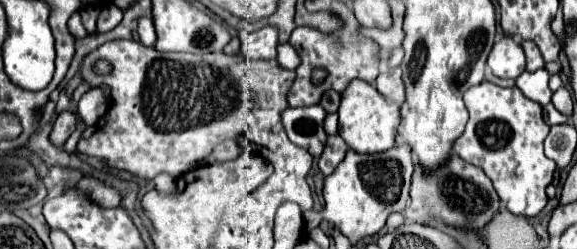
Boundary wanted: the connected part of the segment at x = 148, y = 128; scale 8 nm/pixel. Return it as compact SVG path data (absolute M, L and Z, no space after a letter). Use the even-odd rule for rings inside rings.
M121 39L107 41L89 53L83 59L81 75L93 87L111 87L111 107L97 121L93 135L81 139L83 147L79 141L79 153L101 157L111 167L143 179L153 179L161 171L179 177L189 171L191 163L207 159L219 143L245 135L247 141L265 149L265 159L275 167L269 181L247 195L245 207L253 207L249 217L263 231L271 231L275 211L283 201L293 201L303 211L313 207L305 181L313 157L289 141L281 123L295 73L283 69L277 59L249 61L243 55L225 55L223 51L207 55L161 53L137 41ZM99 59L111 63L111 73L95 71Z

